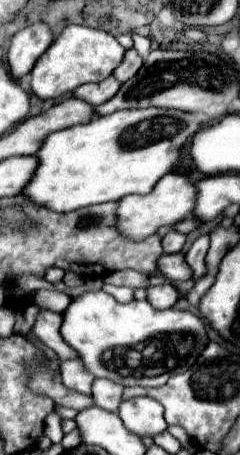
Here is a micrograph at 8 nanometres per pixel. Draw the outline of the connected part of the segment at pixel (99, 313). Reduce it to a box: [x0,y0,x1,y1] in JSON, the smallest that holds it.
[60,291,208,387]

